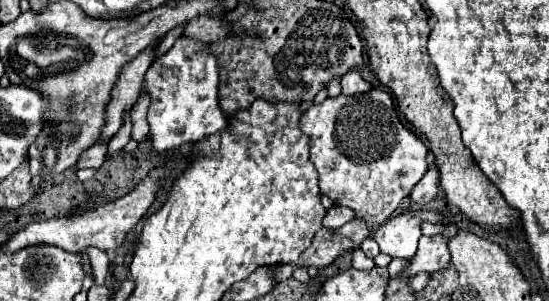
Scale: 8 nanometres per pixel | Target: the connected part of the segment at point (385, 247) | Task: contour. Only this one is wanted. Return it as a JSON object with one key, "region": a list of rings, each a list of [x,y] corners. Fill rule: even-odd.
{"region":[[[416,209],[410,213],[396,215],[388,219],[374,233],[374,241],[380,245],[380,253],[390,257],[410,259],[416,255],[418,239],[422,237],[422,223],[454,223],[454,217],[442,215],[434,209]]]}

